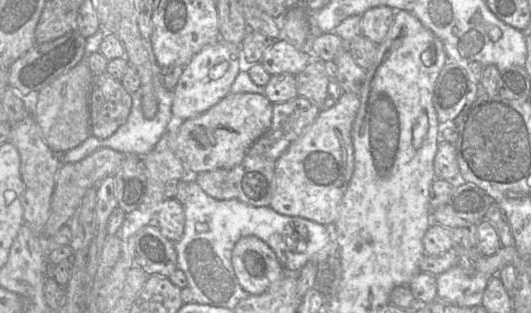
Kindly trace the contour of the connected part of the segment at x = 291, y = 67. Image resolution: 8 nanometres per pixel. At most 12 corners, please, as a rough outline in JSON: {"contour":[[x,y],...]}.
{"contour":[[275,40],[260,64],[270,75],[296,76],[313,58]]}

